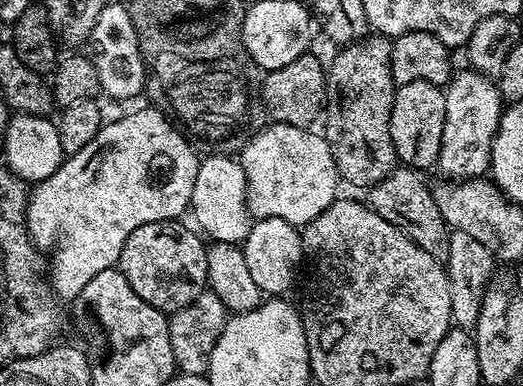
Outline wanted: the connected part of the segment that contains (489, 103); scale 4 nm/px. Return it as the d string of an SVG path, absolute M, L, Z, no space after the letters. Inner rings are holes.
M471 67L456 72L445 86L445 127L441 131L437 169L451 179L482 178L489 169L491 140L504 108L499 86L492 78Z

